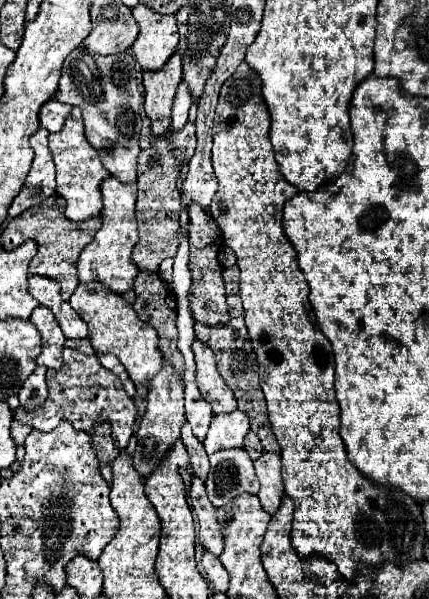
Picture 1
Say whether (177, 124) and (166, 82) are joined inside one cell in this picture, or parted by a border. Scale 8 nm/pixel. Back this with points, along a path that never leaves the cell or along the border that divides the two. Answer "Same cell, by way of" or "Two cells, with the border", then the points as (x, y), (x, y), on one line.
Two cells, with the border (170, 129), (170, 125), (172, 122), (172, 109), (175, 101), (175, 96), (178, 92), (178, 87), (181, 85), (181, 82), (183, 81)

